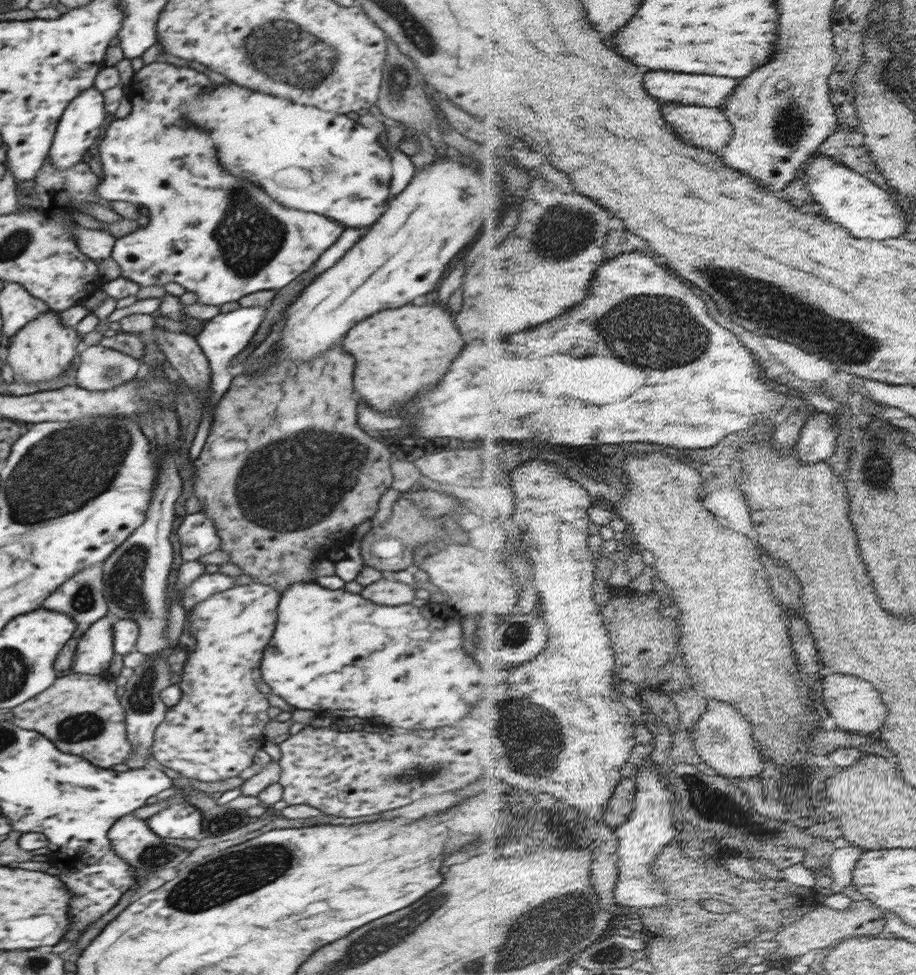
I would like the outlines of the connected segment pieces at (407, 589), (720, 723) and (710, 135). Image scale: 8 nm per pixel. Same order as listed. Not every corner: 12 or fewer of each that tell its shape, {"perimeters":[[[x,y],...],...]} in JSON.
{"perimeters":[[[390,576],[365,586],[360,596],[382,606],[411,604],[416,585]],[[724,700],[692,737],[720,774],[746,778],[770,767],[754,725]],[[670,102],[668,122],[688,144],[727,148],[735,126],[723,107]]]}

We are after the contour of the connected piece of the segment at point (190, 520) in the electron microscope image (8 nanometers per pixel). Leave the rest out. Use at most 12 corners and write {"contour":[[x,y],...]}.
{"contour":[[204,511],[187,514],[177,534],[184,561],[222,545]]}

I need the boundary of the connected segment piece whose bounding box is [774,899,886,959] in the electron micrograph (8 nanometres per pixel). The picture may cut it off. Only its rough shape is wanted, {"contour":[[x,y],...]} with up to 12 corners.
{"contour":[[872,900],[823,904],[779,931],[776,956],[798,959],[886,928]]}

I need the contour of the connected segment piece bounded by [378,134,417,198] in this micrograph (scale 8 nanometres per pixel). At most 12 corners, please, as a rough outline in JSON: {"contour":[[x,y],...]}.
{"contour":[[386,134],[378,141],[388,151],[394,198],[410,184],[417,170],[407,154],[390,146]]}

